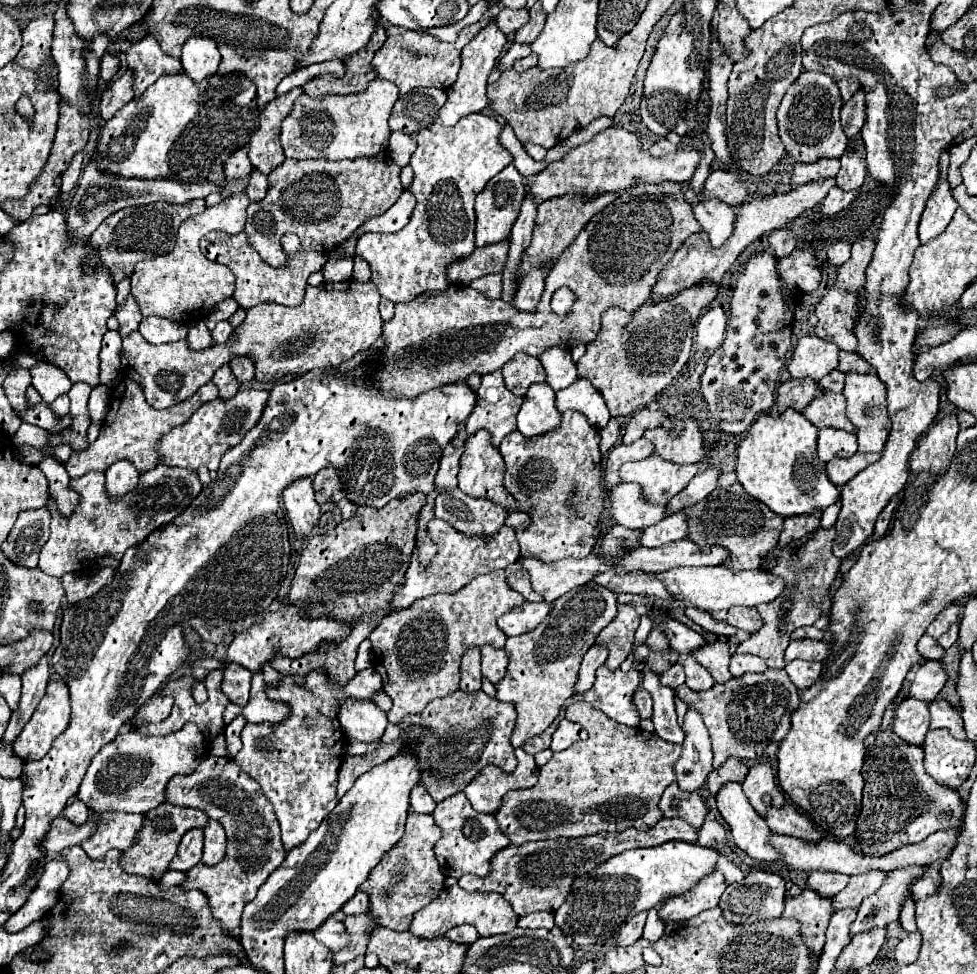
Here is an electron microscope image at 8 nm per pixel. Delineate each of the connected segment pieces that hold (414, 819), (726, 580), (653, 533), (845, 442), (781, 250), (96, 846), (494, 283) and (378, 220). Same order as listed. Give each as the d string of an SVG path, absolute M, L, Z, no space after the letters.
M409 812L407 828L405 828L403 838L389 852L383 854L381 862L369 872L367 880L359 886L359 890L369 896L369 912L373 912L371 914L373 918L377 918L377 914L379 914L379 920L381 920L381 914L385 914L385 920L387 920L387 914L391 914L391 924L395 924L399 920L397 916L419 912L425 904L433 902L441 894L441 890L445 890L445 874L441 872L441 866L439 866L439 862L435 858L435 852L433 852L433 846L439 838L441 838L441 828L435 824L431 814Z
M711 566L711 568L671 568L665 572L655 572L651 574L655 580L661 580L665 584L667 592L671 594L673 600L685 602L689 606L701 608L705 612L715 612L715 610L729 610L731 606L757 606L769 600L775 600L783 588L783 580L779 576L773 576L761 568L757 570L739 570L733 572L727 566Z
M675 512L667 518L663 518L661 522L645 528L641 534L641 544L655 548L655 546L671 544L675 540L683 540L683 538L687 538L687 534L689 534L687 516L683 512Z
M839 428L819 430L819 448L817 454L823 462L829 462L833 456L849 458L857 452L857 436Z
M775 230L769 234L769 246L777 258L785 258L795 250L795 236L789 230Z
M103 812L97 832L81 844L93 860L103 860L105 854L113 848L129 850L135 840L137 832L143 828L145 814L125 814L125 812Z
M489 274L489 276L483 276L483 278L477 278L473 280L469 286L479 290L483 296L487 296L489 300L495 300L495 298L501 298L501 274Z
M405 190L399 200L381 216L375 216L371 220L367 220L341 248L347 248L349 242L353 242L361 232L397 232L401 230L407 222L409 222L409 216L413 212L413 198L409 198L409 190Z

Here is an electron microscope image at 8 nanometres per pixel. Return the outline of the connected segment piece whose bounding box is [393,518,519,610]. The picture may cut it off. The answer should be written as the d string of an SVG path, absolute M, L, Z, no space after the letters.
M433 518L429 522L429 536L439 546L439 552L433 558L433 564L429 564L429 568L421 568L417 564L417 554L413 554L411 566L405 574L405 582L401 590L395 594L393 610L407 608L417 598L425 598L437 592L457 592L457 588L463 588L465 584L469 584L473 576L505 568L519 558L519 544L515 540L515 530L511 530L509 526L503 526L501 532L493 536L493 540L477 540L477 538L465 536L463 532L457 532L453 526L445 524L445 520Z

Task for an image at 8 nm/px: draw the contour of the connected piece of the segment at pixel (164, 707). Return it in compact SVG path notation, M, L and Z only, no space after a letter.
M157 692L155 696L151 696L141 706L141 710L137 712L133 724L139 724L139 722L161 722L161 720L165 720L169 716L171 706L173 706L173 698L171 696L161 696Z

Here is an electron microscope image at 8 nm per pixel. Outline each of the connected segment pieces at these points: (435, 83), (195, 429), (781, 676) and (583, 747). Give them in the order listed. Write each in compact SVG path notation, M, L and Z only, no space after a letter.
M481 18L477 24L471 24L471 26L463 28L457 42L453 42L453 44L439 42L433 36L423 34L423 32L411 32L411 30L395 32L392 36L387 36L385 44L375 52L371 66L377 74L377 78L393 82L399 88L401 96L407 94L411 88L434 87L447 90L457 80L457 72L459 72L459 66L461 66L461 50L469 44L469 40L485 24L487 24L487 18Z
M243 388L233 398L211 400L199 406L199 410L185 422L175 426L171 432L161 436L157 442L157 452L161 456L159 464L179 466L187 470L197 470L199 466L207 466L211 472L219 468L219 462L227 450L243 440L243 436L257 426L263 416L263 410L269 400L269 390Z
M767 670L765 674L745 674L725 684L715 684L711 690L695 692L685 684L677 690L685 704L693 704L709 728L713 742L713 768L729 756L741 760L761 758L771 742L781 742L791 730L791 716L799 706L799 690L785 670Z
M585 702L571 704L565 718L581 724L589 732L589 738L569 746L563 752L553 754L553 758L539 768L539 782L533 788L513 790L503 796L499 810L493 814L501 832L511 840L511 844L521 846L531 840L547 840L561 836L579 838L597 832L623 832L629 826L645 832L655 826L661 820L661 812L657 808L659 798L665 788L675 782L673 760L677 760L677 754L681 754L681 744L665 742L657 734L617 724L609 720L601 710Z

